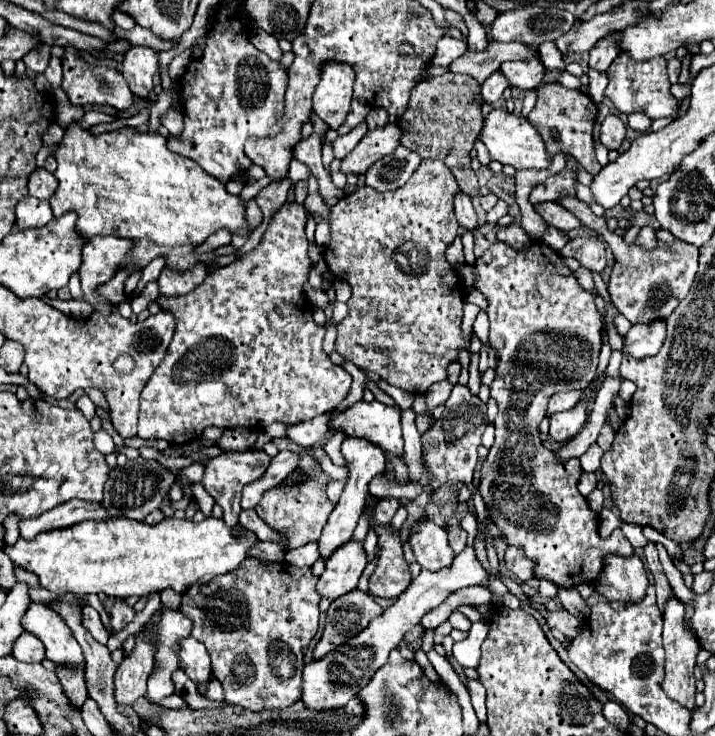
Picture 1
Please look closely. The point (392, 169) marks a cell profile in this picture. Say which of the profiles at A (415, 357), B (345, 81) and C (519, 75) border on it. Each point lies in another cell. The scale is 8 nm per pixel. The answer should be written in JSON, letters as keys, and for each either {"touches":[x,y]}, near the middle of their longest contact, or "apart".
{"A":{"touches":[400,186]},"B":"apart","C":"apart"}

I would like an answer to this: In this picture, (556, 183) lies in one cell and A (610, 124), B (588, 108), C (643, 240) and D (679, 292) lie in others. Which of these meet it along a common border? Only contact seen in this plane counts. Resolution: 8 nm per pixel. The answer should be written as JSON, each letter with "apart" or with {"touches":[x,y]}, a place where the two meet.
{"A":"apart","B":{"touches":[573,158]},"C":"apart","D":{"touches":[566,195]}}

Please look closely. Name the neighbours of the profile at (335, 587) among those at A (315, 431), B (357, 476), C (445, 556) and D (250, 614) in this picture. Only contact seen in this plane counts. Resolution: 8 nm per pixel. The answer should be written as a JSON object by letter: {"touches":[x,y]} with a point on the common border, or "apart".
{"A":"apart","B":{"touches":[339,546]},"C":"apart","D":{"touches":[316,588]}}

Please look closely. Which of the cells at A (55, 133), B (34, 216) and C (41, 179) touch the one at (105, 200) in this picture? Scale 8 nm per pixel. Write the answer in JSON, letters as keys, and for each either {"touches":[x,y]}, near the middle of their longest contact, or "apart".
{"A":{"touches":[62,136]},"B":{"touches":[51,208]},"C":{"touches":[57,186]}}

